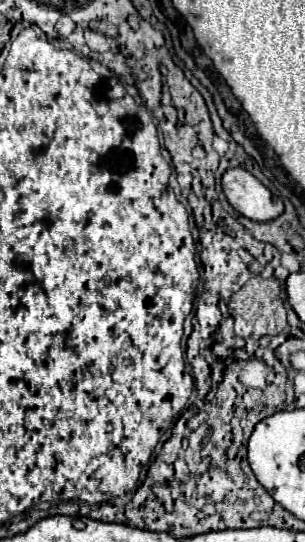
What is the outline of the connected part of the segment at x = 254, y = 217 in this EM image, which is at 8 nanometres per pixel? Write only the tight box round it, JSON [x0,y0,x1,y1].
[222,167,284,223]

